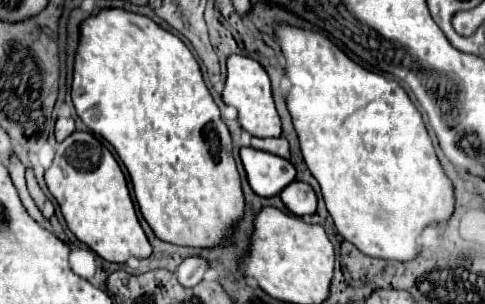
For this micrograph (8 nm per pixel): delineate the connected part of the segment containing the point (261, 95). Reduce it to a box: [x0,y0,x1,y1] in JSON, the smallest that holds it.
[221,54,281,138]

